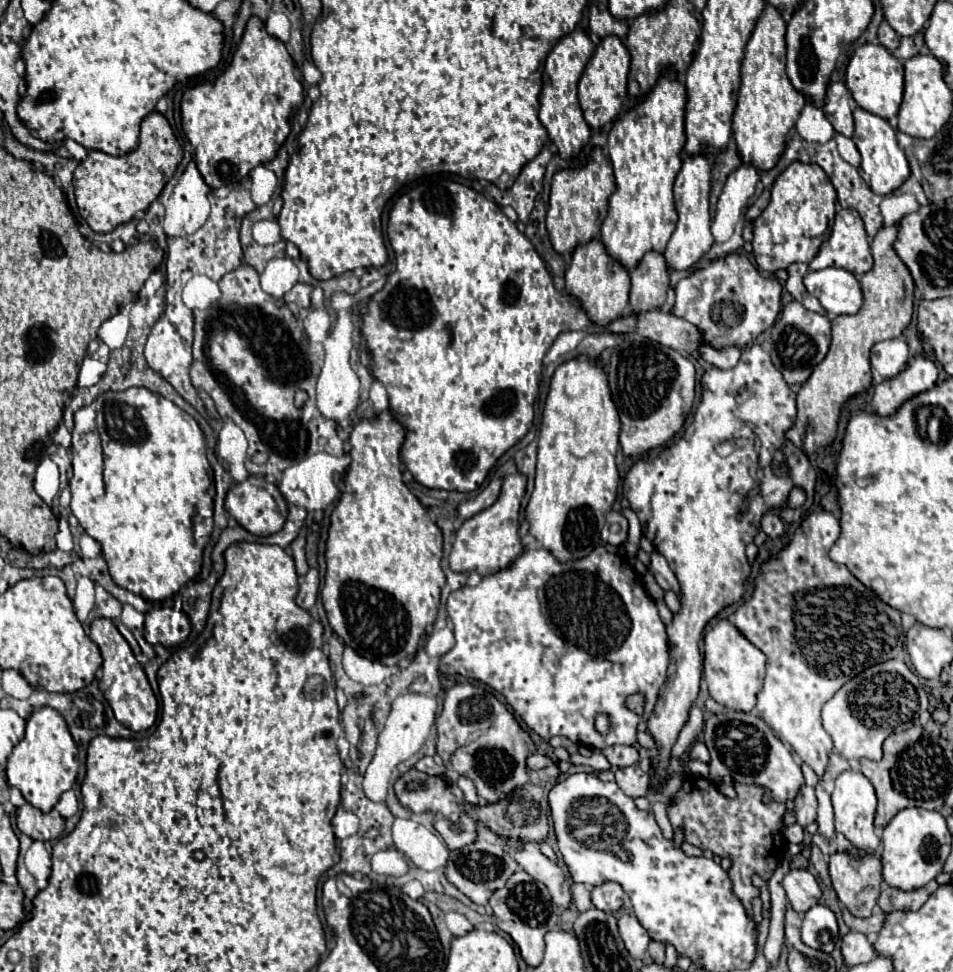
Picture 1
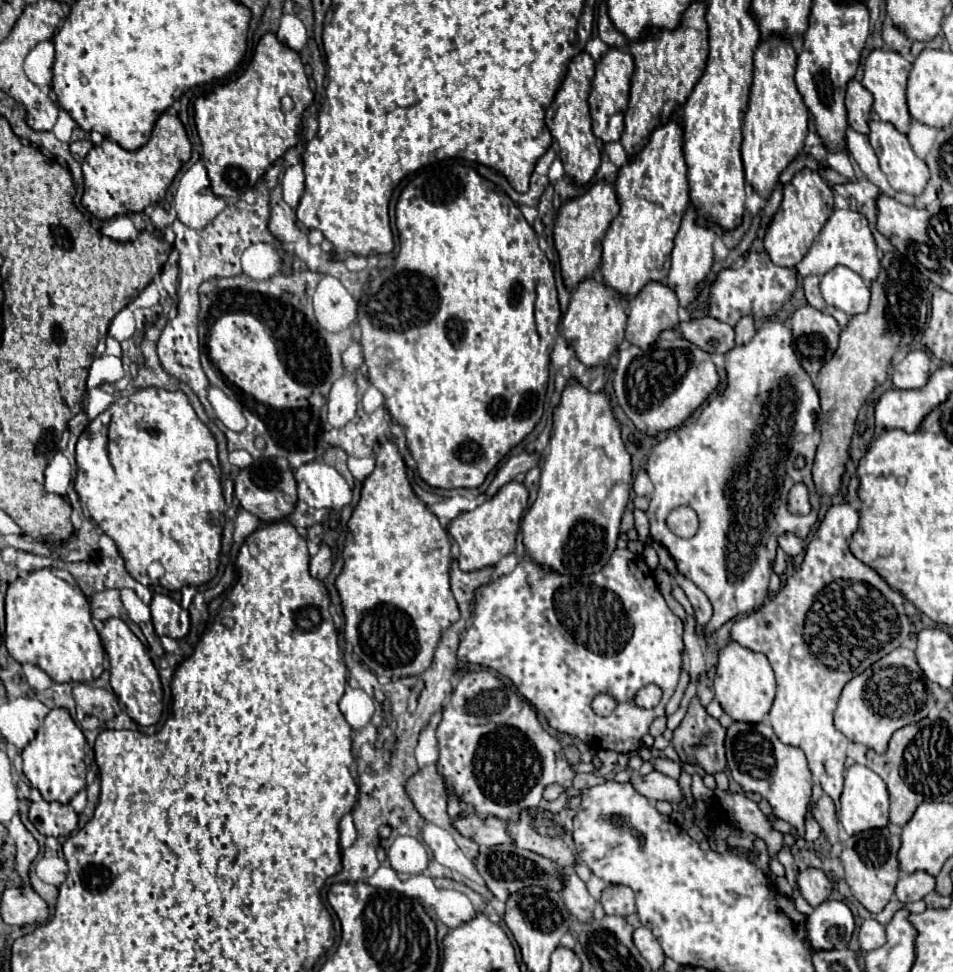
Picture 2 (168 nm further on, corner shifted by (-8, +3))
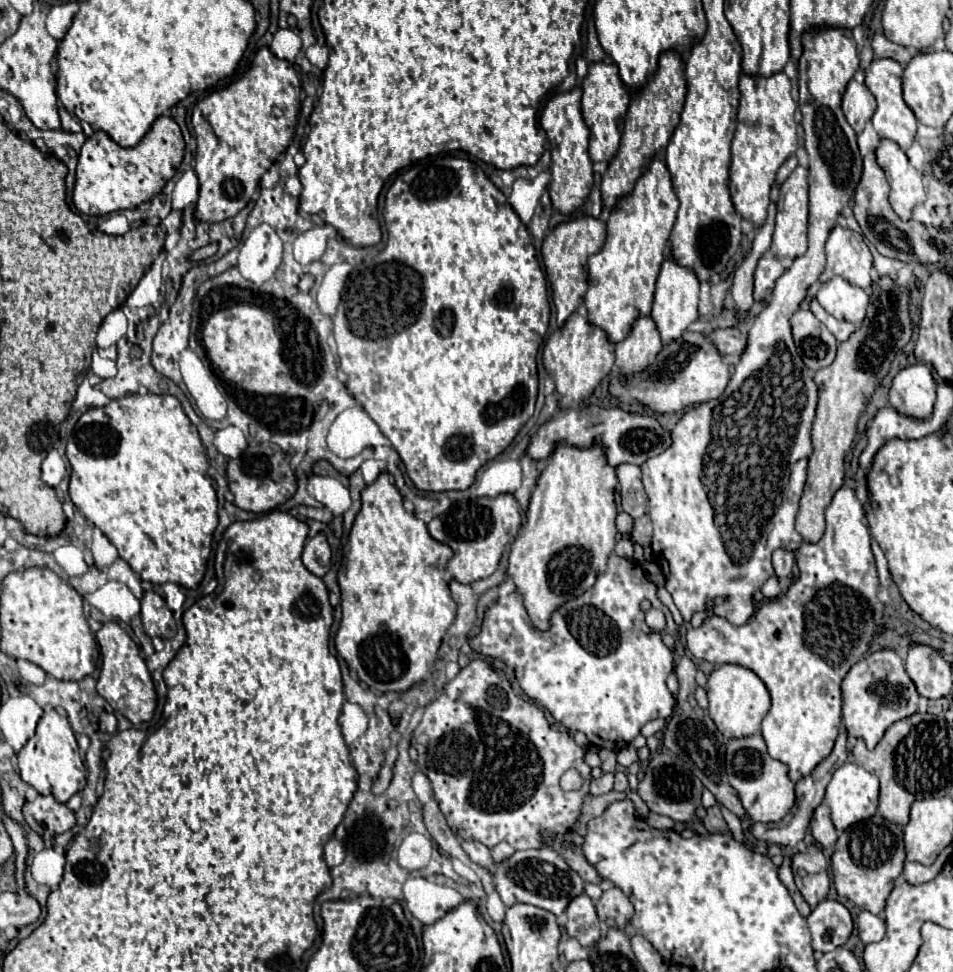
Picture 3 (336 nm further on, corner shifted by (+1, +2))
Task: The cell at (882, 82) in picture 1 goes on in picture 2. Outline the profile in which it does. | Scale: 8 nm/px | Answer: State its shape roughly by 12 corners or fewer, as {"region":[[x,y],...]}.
{"region":[[890,49],[864,61],[874,111],[908,131],[906,79],[912,63]]}

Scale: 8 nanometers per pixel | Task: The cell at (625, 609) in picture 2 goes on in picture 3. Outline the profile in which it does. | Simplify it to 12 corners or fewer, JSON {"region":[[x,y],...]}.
{"region":[[633,560],[533,628],[519,594],[473,650],[589,744],[619,752],[675,704]]}

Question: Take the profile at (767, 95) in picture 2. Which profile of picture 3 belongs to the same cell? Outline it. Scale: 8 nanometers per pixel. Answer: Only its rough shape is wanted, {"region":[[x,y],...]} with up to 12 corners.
{"region":[[741,76],[729,192],[761,228],[795,154],[789,78]]}

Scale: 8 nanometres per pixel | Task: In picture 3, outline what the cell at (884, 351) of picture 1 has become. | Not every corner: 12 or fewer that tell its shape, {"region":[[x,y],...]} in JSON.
{"region":[[925,364],[901,370],[889,404],[903,416],[927,420],[935,380]]}

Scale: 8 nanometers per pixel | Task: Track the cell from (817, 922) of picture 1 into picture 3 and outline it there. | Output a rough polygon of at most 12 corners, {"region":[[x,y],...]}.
{"region":[[823,900],[807,918],[813,948],[831,952],[853,930],[841,902]]}

